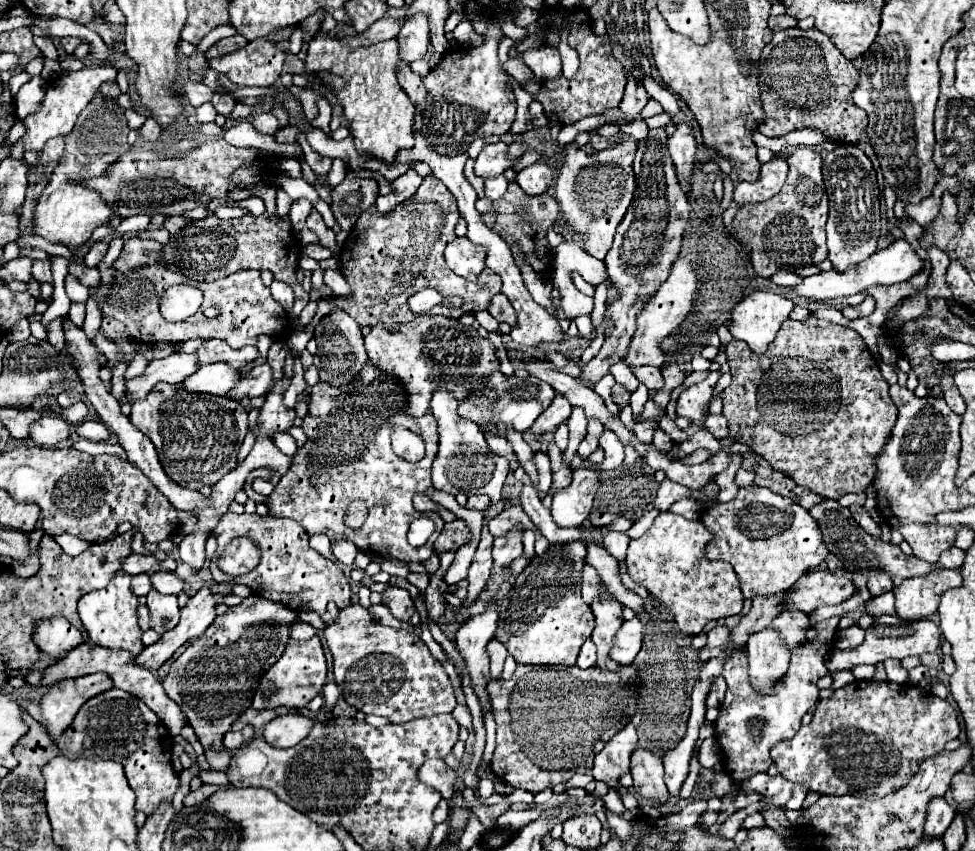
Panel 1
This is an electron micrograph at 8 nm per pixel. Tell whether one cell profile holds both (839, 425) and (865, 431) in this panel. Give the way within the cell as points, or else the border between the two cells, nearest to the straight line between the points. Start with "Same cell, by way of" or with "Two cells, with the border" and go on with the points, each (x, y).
Same cell, by way of (868, 426)

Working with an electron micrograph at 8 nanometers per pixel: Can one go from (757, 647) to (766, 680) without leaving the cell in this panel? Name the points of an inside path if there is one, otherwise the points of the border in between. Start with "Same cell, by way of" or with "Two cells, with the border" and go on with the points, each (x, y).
Same cell, by way of (758, 663)

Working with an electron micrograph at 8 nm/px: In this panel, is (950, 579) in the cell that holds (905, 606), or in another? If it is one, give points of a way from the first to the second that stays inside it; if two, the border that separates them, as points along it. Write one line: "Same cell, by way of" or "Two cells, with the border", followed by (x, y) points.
Same cell, by way of (917, 584)

